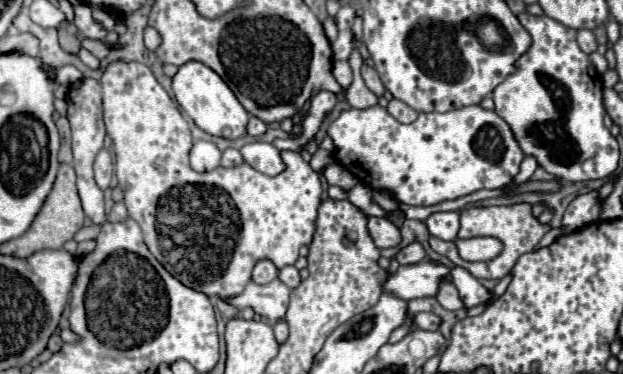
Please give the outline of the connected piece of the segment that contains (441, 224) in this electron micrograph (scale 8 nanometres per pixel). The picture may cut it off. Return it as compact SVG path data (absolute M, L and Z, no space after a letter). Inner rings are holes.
M434 213L426 219L428 231L432 237L438 237L442 241L456 241L458 237L458 213Z

